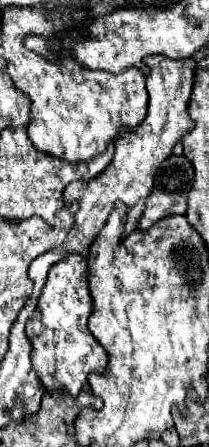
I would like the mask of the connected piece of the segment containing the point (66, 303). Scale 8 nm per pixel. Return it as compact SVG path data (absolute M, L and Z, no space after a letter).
M67 254L67 258L51 266L47 284L37 298L37 310L25 326L25 334L33 346L33 368L49 392L67 388L77 396L87 386L87 376L91 372L105 372L107 352L87 330L91 310L93 302L87 290L87 256Z

